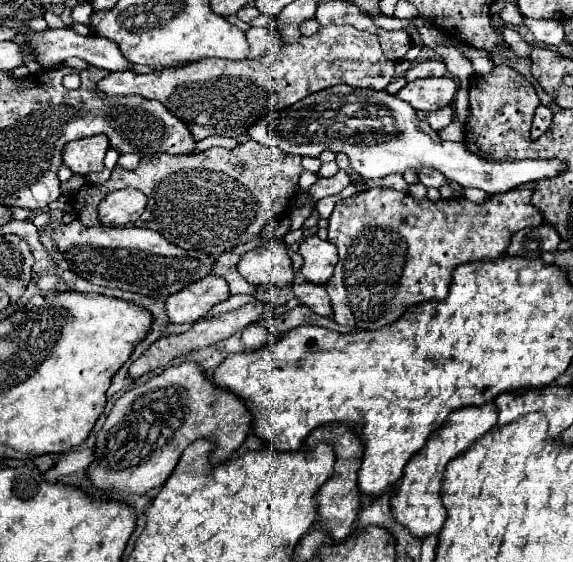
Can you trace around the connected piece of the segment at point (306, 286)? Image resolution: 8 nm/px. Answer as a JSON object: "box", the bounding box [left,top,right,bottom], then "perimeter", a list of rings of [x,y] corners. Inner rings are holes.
{"box":[292,281,332,317],"perimeter":[[[300,281],[292,285],[294,295],[300,303],[304,303],[306,307],[310,307],[316,315],[328,317],[332,315],[332,305],[330,305],[330,297],[324,289],[324,285],[312,285],[308,281]]]}

